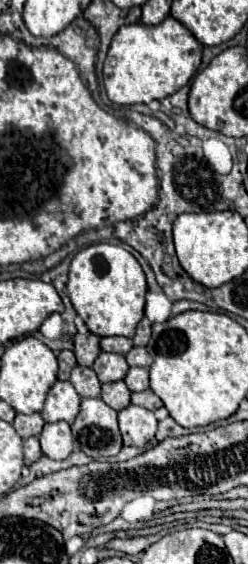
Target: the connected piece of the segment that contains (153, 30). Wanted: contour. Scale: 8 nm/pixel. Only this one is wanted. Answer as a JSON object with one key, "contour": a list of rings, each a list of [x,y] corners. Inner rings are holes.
{"contour":[[[168,16],[158,26],[128,24],[122,26],[110,42],[104,60],[104,88],[114,104],[148,104],[162,100],[190,82],[202,58],[200,42],[176,18]]]}

